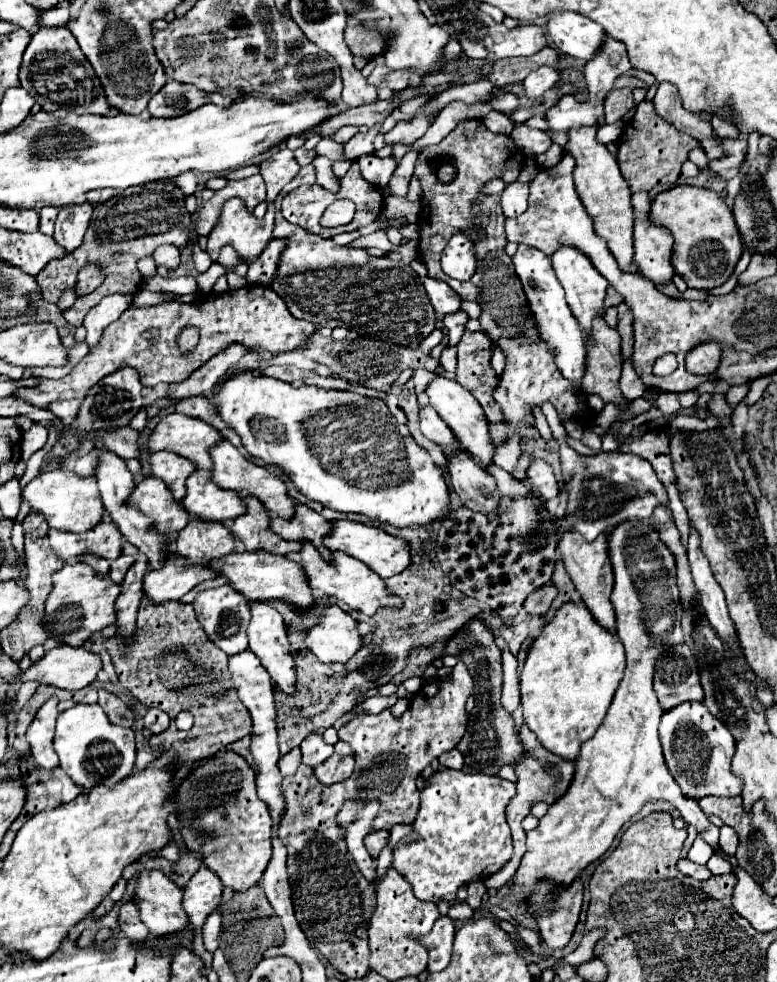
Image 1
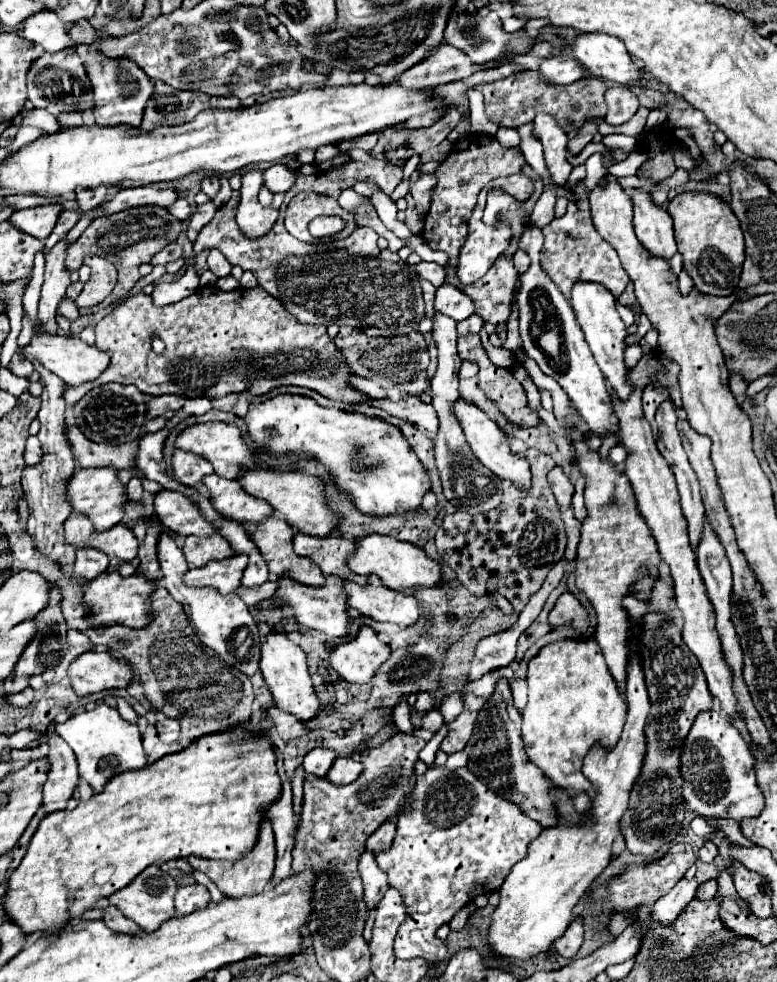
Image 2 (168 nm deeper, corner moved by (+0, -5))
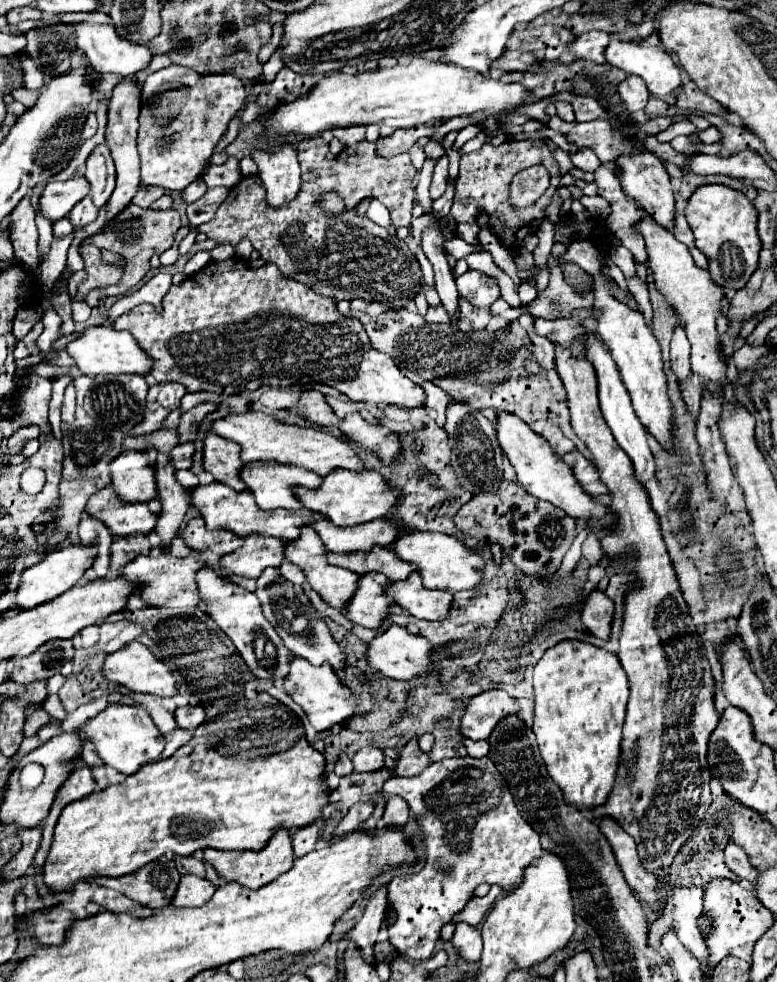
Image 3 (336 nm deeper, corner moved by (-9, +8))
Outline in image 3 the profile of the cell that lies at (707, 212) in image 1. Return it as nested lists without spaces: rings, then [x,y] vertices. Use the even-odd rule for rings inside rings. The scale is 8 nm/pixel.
[[[709,184],[695,190],[687,208],[687,222],[695,236],[695,246],[709,258],[709,274],[715,284],[739,290],[757,270],[761,240],[757,234],[757,210],[751,200],[729,186]]]

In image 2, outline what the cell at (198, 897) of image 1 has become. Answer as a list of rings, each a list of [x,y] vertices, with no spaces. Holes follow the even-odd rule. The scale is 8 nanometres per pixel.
[[[194,883],[190,887],[180,887],[176,893],[176,915],[178,917],[190,915],[198,909],[208,907],[208,903],[210,903],[210,893],[204,885]]]

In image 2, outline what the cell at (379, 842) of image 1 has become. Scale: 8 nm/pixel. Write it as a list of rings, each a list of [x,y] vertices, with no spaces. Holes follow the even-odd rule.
[[[384,823],[382,827],[378,827],[378,831],[374,831],[374,835],[368,837],[366,849],[370,853],[380,853],[380,851],[388,849],[394,841],[394,833],[396,833],[396,825],[394,823]]]

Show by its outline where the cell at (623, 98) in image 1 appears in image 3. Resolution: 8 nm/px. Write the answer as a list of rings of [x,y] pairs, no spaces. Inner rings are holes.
[[[627,76],[623,82],[617,84],[617,92],[631,114],[643,110],[649,100],[649,90],[639,76]]]

